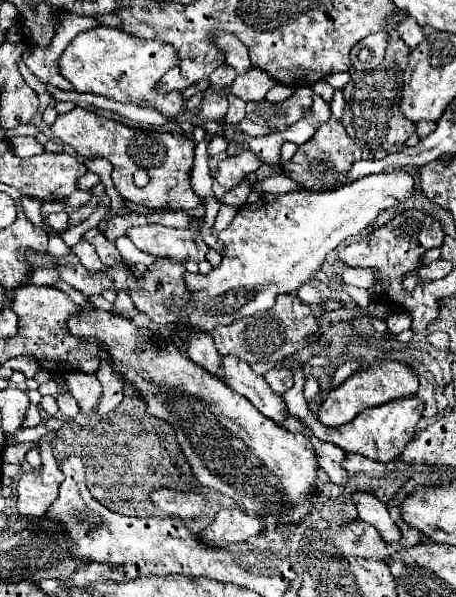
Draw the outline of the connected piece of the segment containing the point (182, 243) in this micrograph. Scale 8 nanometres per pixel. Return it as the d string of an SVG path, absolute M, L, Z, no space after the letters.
M160 224L132 226L126 236L146 254L156 258L172 258L186 266L188 272L198 272L198 262L204 260L208 246L198 230L168 228Z

